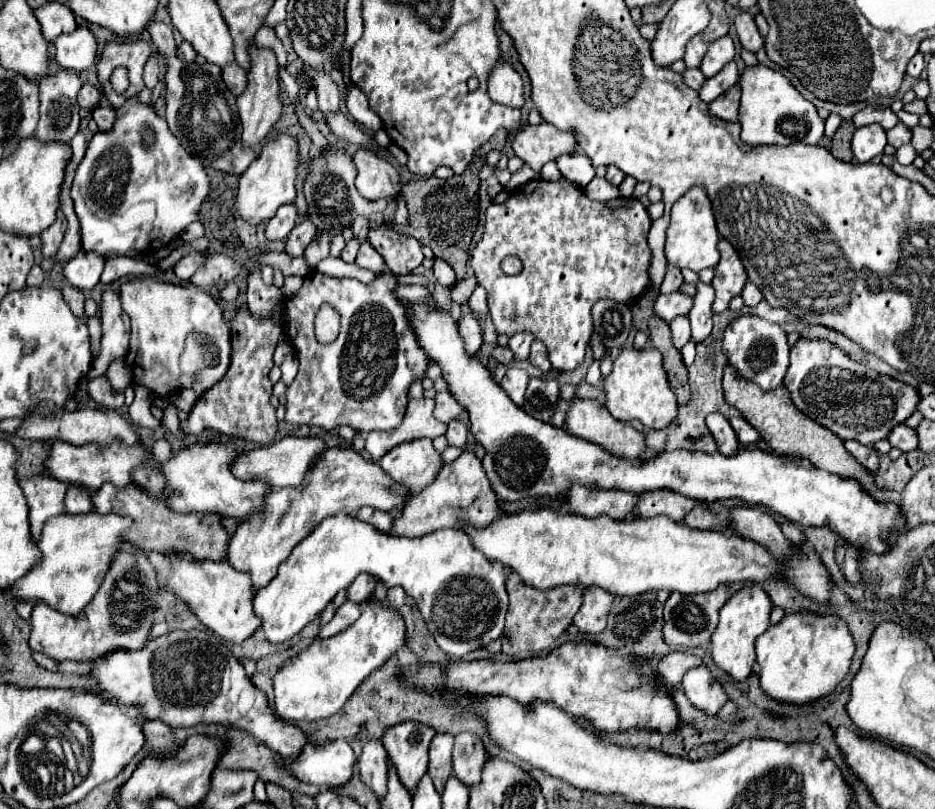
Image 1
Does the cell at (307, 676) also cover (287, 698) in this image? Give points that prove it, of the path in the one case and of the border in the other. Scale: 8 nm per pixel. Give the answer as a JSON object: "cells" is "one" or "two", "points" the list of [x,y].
{"cells":"one","points":[[296,687]]}

